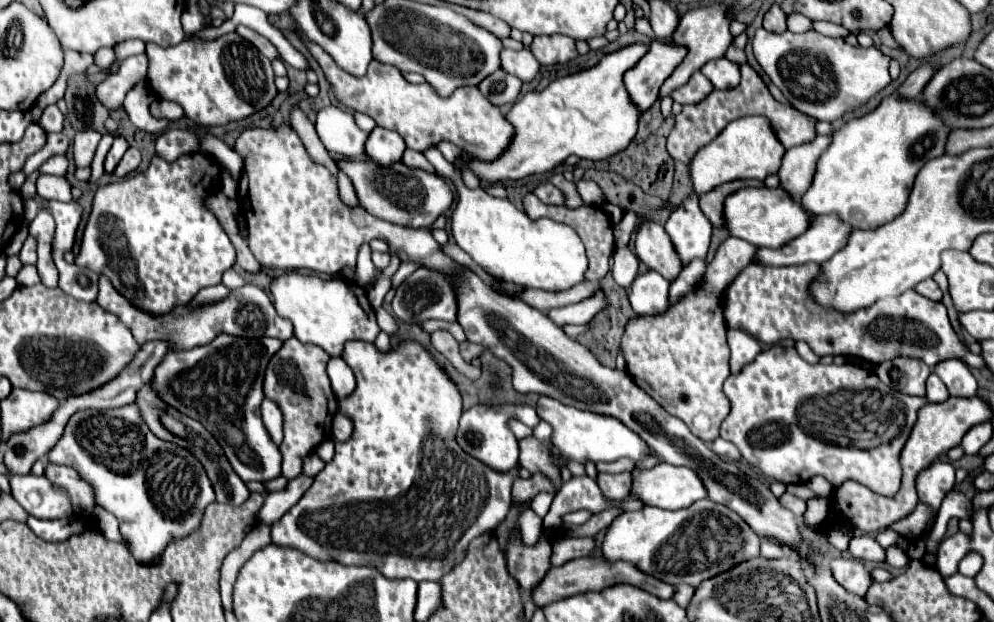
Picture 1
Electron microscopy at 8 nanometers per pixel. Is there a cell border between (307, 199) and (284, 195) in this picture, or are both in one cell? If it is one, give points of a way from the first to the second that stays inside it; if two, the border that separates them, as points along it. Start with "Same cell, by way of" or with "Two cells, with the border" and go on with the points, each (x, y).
Same cell, by way of (290, 189)

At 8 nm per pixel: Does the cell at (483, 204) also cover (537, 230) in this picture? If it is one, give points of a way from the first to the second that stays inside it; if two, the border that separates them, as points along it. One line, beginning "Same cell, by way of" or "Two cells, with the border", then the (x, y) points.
Same cell, by way of (519, 242)

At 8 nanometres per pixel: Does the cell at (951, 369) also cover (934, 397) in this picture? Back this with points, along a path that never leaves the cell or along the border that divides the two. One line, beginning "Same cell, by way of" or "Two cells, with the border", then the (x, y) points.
Two cells, with the border (933, 371), (939, 376), (939, 379), (943, 381), (944, 386), (949, 390), (950, 396)

